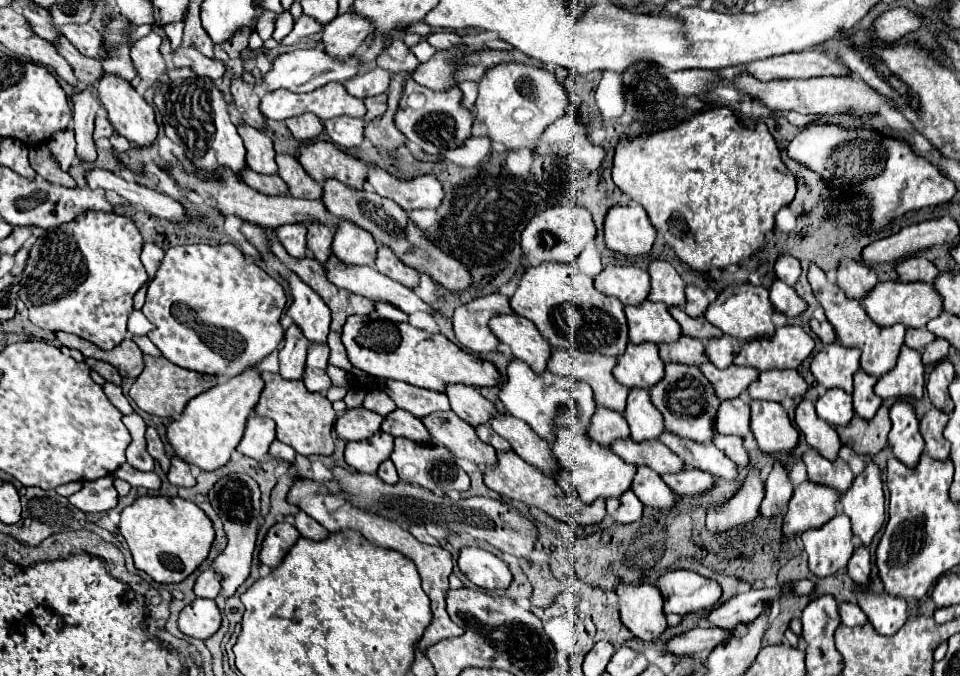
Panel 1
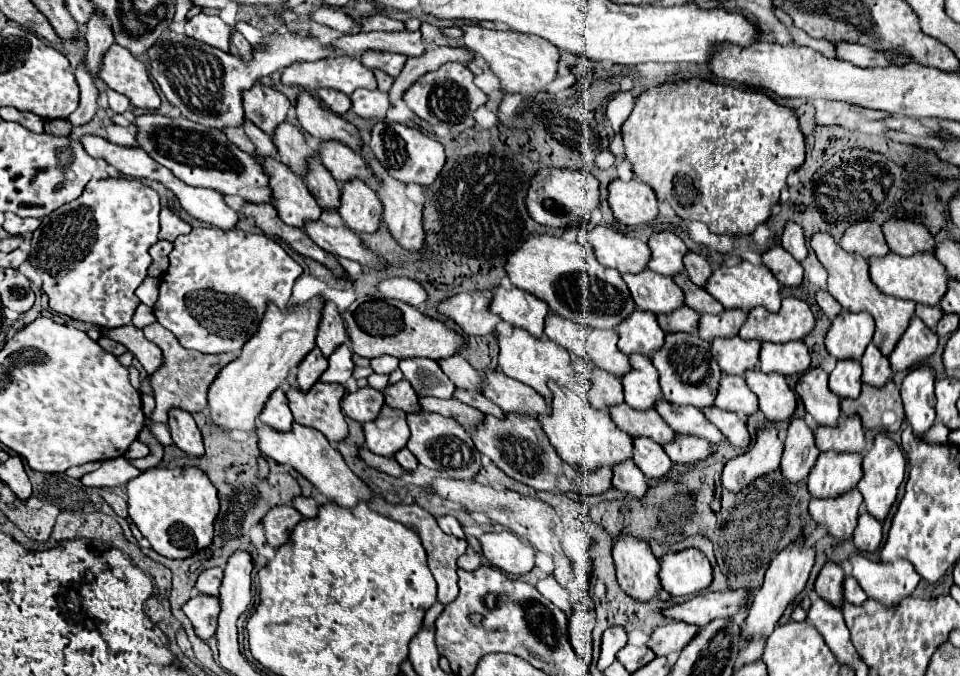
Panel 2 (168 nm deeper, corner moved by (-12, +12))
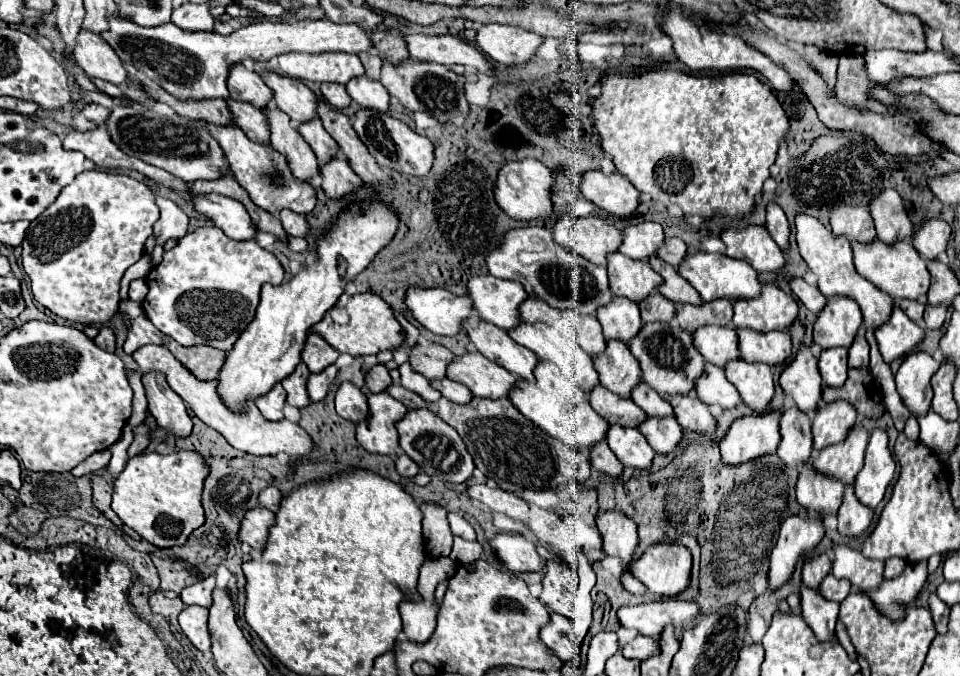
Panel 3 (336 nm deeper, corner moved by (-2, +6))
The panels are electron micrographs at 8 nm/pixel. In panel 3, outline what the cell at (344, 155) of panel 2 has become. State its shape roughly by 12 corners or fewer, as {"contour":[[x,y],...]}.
{"contour":[[320,120],[300,124],[320,164],[338,156],[340,148]]}

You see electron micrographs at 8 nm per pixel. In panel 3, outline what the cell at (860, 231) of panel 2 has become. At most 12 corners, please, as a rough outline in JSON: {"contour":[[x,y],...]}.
{"contour":[[834,208],[830,230],[870,244],[876,230],[868,208]]}

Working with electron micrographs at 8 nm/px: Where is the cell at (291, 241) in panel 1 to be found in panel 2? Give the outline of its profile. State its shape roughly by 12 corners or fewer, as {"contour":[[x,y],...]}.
{"contour":[[256,158],[266,170],[282,222],[304,228],[322,208],[276,158]]}

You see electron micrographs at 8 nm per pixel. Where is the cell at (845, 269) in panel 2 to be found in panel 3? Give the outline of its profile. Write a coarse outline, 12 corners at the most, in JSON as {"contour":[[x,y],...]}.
{"contour":[[810,216],[796,242],[826,298],[860,306],[874,380],[894,380],[876,328],[894,300],[856,272],[850,242]]}

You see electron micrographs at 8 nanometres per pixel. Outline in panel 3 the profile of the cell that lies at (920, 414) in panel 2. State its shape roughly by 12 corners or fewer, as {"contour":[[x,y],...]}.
{"contour":[[908,354],[896,374],[898,394],[914,418],[932,402],[930,354]]}

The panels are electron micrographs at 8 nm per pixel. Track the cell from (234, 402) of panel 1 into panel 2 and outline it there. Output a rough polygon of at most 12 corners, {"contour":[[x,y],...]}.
{"contour":[[322,294],[268,306],[208,390],[222,430],[252,430],[312,348]]}

